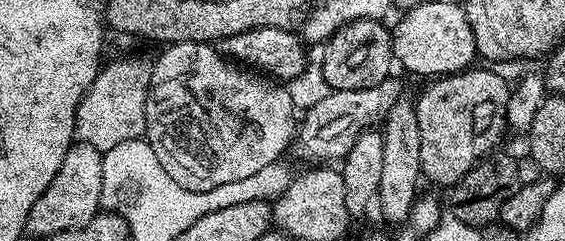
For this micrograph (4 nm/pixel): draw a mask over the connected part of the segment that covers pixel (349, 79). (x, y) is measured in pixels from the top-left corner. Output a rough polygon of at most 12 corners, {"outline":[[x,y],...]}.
{"outline":[[359,19],[324,42],[330,90],[390,80],[393,35]]}

